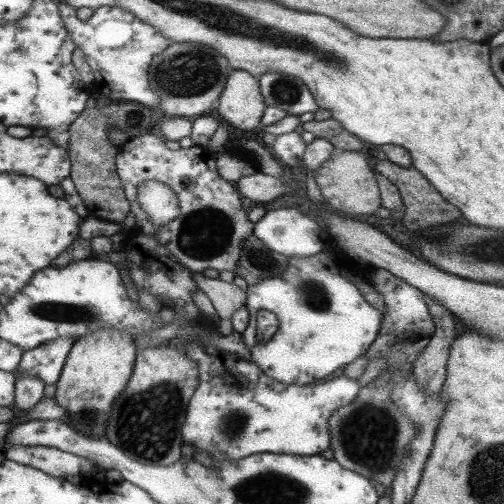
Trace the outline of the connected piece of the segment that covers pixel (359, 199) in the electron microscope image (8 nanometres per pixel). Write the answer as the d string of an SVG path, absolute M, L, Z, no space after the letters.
M335 150L321 166L309 172L313 172L312 177L325 202L333 210L339 210L340 215L351 218L353 214L375 214L381 207L375 174L369 169L366 159L359 151Z

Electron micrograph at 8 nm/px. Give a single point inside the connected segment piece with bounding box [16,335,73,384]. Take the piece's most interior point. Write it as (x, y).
(45, 362)

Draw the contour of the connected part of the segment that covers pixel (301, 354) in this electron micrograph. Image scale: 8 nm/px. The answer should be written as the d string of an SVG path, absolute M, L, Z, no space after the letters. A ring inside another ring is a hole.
M325 248L313 256L303 258L291 256L288 258L286 269L277 278L266 278L246 288L244 308L248 313L248 326L241 333L241 339L249 349L251 362L263 374L283 384L305 385L347 366L365 354L377 337L383 320L383 314L372 308L359 295L357 287L345 278L341 278L338 274L339 262L335 262L335 256L329 256L323 251ZM261 310L271 312L278 321L277 332L265 344L262 342L257 344L255 340L258 315Z

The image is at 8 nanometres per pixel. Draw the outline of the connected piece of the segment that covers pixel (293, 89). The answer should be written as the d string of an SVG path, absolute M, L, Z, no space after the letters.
M265 72L257 76L260 94L266 106L286 111L297 116L305 112L315 112L318 106L303 81L280 72Z

